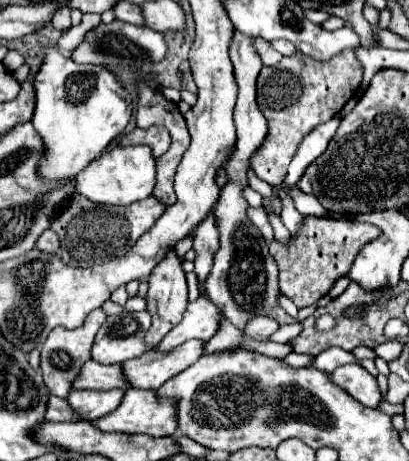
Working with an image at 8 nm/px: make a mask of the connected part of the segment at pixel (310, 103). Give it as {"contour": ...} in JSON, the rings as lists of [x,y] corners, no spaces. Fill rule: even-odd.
{"contour":[[[346,49],[330,61],[316,61],[302,53],[294,53],[274,67],[262,67],[258,77],[258,107],[268,121],[268,135],[264,145],[252,153],[252,169],[256,175],[270,185],[284,181],[286,169],[302,139],[316,125],[338,115],[346,101],[360,89],[360,83],[362,65],[352,49]]]}

